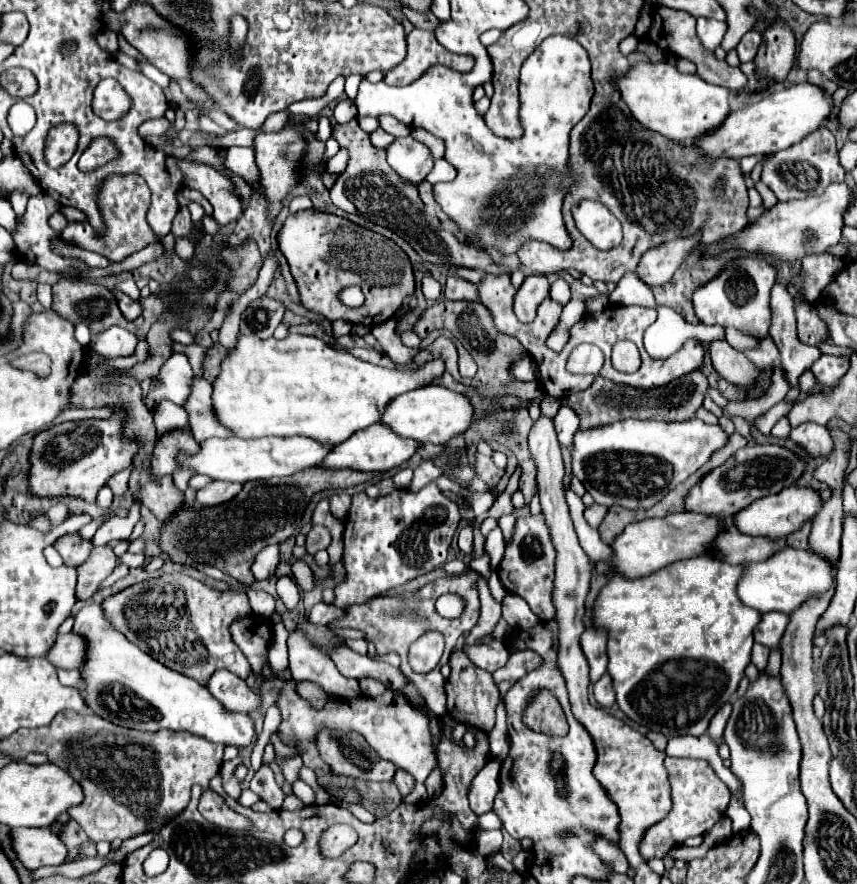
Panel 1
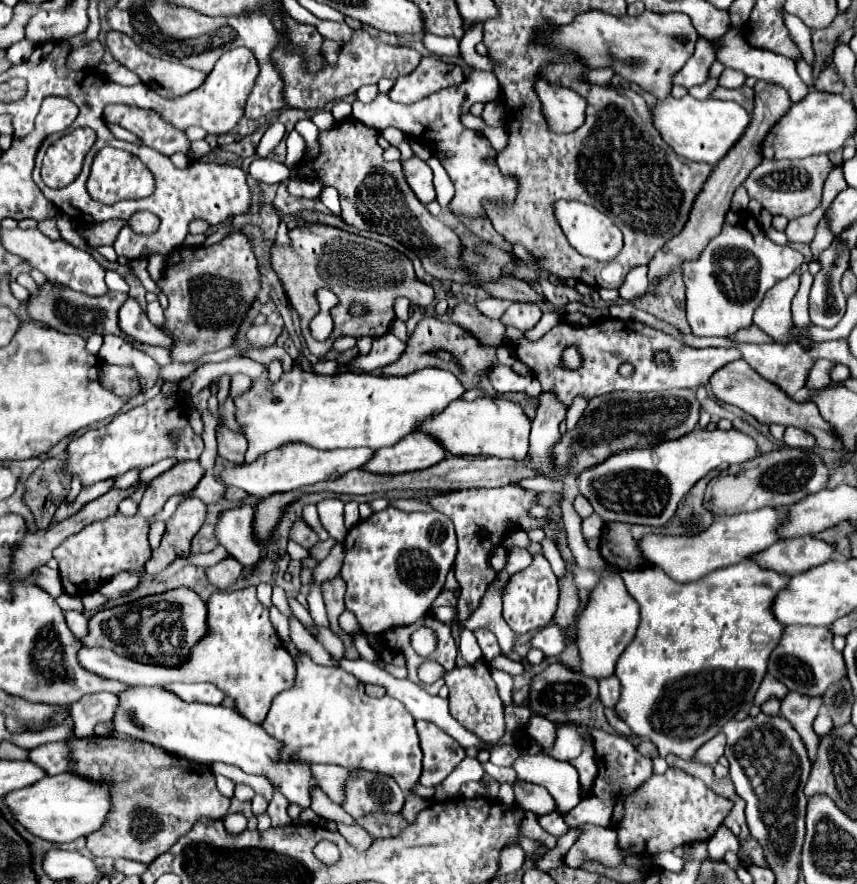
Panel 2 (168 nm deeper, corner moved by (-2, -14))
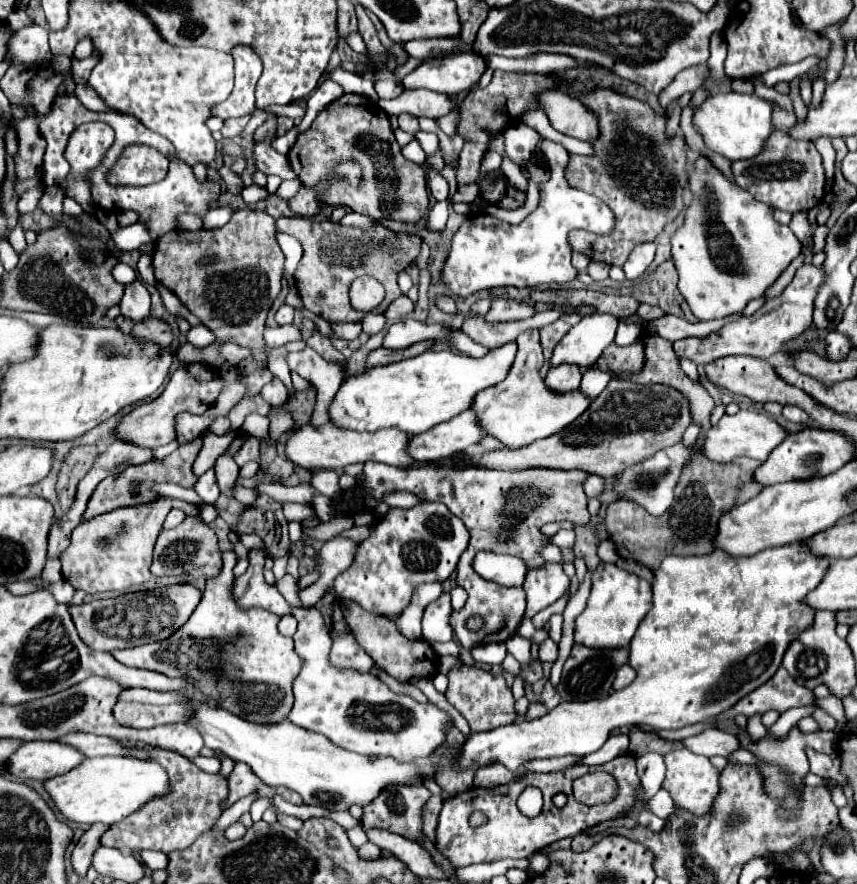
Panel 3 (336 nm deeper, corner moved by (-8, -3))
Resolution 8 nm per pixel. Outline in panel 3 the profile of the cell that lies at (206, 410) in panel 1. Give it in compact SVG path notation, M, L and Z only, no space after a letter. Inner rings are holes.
M247 439L245 445L241 447L241 451L235 455L235 463L239 467L249 463L249 461L257 461L259 463L259 455L261 455L259 451L261 451L261 443L257 439Z

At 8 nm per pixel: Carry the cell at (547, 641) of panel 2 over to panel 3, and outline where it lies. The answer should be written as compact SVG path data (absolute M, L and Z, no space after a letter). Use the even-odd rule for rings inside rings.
M599 563L593 571L593 587L587 607L575 619L575 643L587 647L625 647L651 607L653 599L649 581L623 571L613 563Z

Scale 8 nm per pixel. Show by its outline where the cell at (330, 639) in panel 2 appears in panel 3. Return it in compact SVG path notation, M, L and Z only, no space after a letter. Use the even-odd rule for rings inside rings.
M285 575L283 579L279 579L279 581L275 583L275 587L277 587L279 593L285 597L285 601L289 601L289 605L295 605L295 607L301 605L301 601L299 601L299 597L297 597L297 593L299 593L299 589L297 589L297 579L293 579L291 575Z

